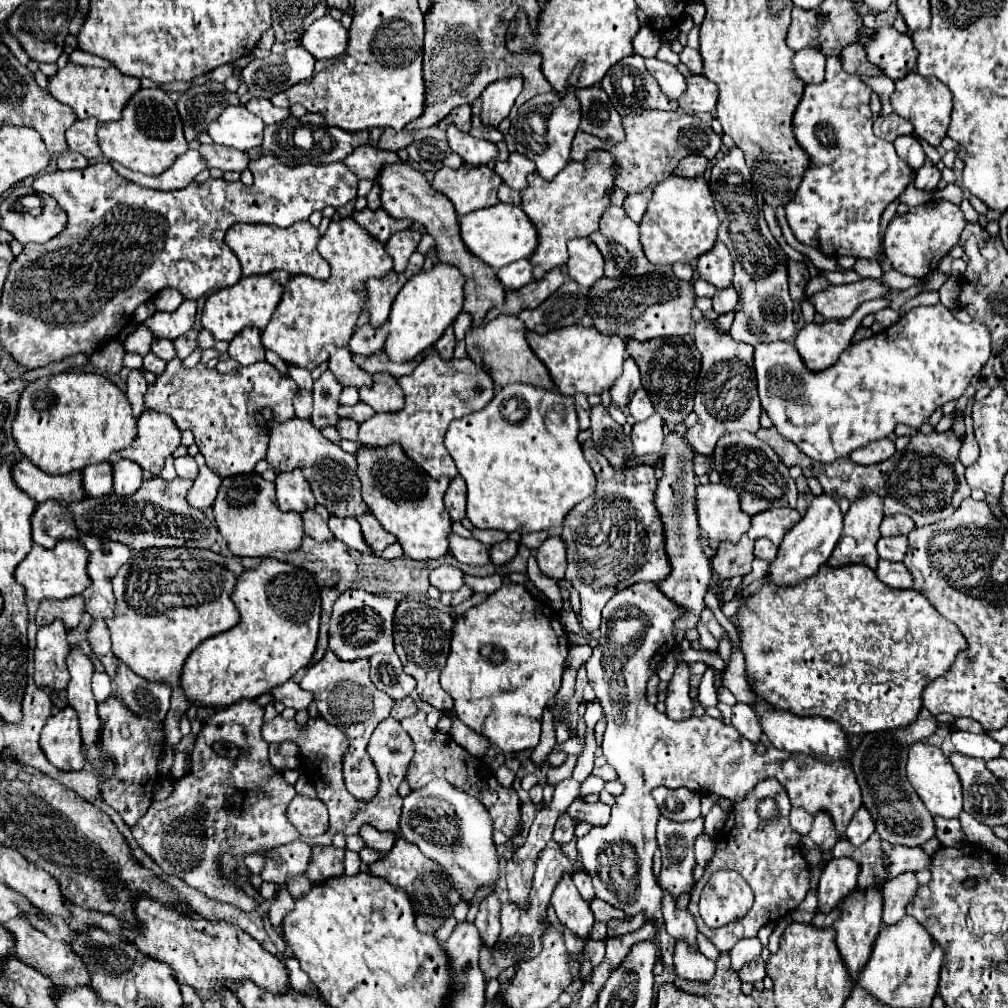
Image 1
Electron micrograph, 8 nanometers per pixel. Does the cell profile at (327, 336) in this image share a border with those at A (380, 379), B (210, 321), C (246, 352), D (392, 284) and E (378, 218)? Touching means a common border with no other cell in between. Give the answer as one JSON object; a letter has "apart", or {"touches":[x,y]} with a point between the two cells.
{"A":"apart","B":{"touches":[278,303]},"C":{"touches":[261,340]},"D":{"touches":[369,278]},"E":{"touches":[366,230]}}

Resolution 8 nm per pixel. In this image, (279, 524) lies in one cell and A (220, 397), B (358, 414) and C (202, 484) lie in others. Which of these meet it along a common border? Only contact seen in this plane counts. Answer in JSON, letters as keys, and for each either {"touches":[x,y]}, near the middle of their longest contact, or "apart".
{"A":{"touches":[237,474]},"B":"apart","C":{"touches":[217,492]}}

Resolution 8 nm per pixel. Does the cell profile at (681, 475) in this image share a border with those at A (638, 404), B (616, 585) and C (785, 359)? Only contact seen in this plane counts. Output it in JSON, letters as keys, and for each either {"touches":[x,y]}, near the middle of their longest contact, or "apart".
{"A":"apart","B":{"touches":[664,533]},"C":"apart"}

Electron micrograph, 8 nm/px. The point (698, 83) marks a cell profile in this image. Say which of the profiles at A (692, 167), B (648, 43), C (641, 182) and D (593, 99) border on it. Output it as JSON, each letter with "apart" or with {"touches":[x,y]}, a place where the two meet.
{"A":"apart","B":"apart","C":{"touches":[687,112]},"D":"apart"}

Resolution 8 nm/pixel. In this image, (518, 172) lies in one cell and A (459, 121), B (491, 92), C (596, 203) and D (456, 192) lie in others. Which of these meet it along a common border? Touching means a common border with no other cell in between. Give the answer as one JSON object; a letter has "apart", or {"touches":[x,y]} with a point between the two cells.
{"A":"apart","B":"apart","C":{"touches":[527,180]},"D":{"touches":[497,174]}}

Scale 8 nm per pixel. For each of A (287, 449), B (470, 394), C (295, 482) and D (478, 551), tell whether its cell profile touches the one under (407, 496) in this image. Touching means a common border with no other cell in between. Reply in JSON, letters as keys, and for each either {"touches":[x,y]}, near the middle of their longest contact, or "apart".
{"A":{"touches":[360,484]},"B":{"touches":[409,457]},"C":"apart","D":{"touches":[448,541]}}

